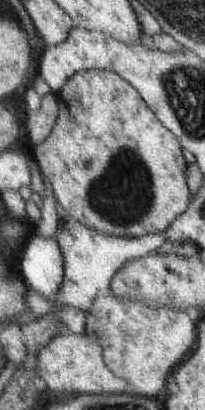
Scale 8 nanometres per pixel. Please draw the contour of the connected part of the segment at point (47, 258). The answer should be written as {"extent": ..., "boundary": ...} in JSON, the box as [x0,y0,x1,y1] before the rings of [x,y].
{"extent":[19,236,66,298],"boundary":[[[36,236],[27,243],[19,259],[19,273],[29,288],[56,298],[66,276],[66,259],[59,238]]]}

